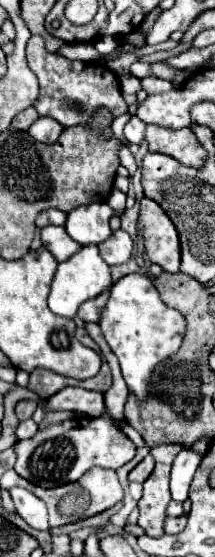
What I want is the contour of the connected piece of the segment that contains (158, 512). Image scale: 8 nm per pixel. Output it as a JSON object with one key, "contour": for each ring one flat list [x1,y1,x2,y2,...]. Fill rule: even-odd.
{"contour":[[156,446,150,454,156,460,156,468,150,478,144,482,144,496,140,498,140,520,138,526,144,528,148,536,162,536,164,534,164,520,166,520,166,506,172,500,168,482,170,482,170,466,174,456,184,446]]}

